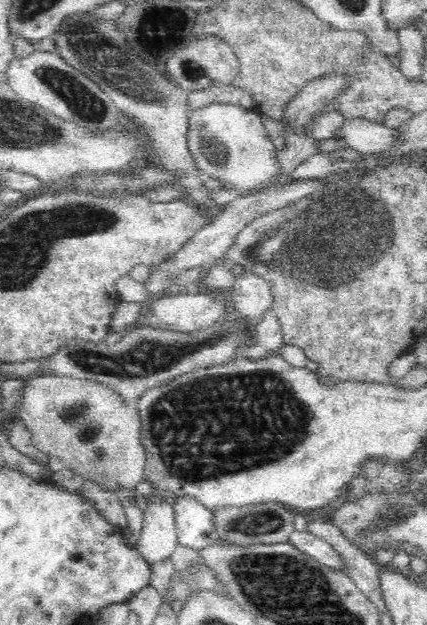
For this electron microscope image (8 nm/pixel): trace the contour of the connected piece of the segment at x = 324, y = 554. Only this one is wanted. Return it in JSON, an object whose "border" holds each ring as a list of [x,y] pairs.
{"border":[[[293,531],[289,543],[293,544],[297,550],[317,560],[319,564],[332,568],[336,572],[339,570],[345,572],[345,563],[343,563],[339,552],[329,542],[309,531]]]}

